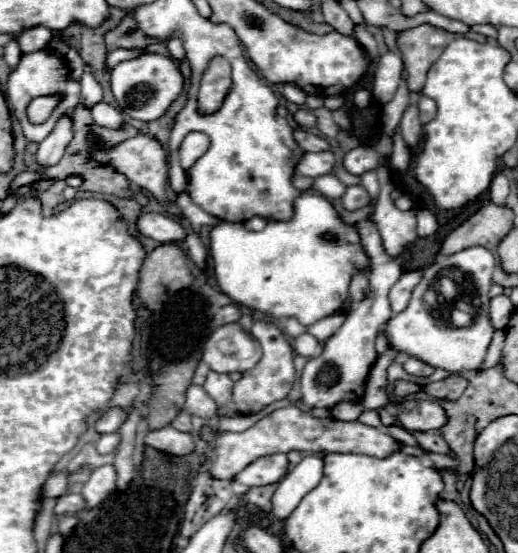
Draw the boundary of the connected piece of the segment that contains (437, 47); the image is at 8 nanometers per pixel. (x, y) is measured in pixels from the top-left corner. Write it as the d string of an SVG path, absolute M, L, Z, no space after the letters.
M418 25L406 29L398 35L398 51L402 53L404 65L408 69L408 89L420 93L426 73L432 63L442 55L446 45L456 37L434 25Z

